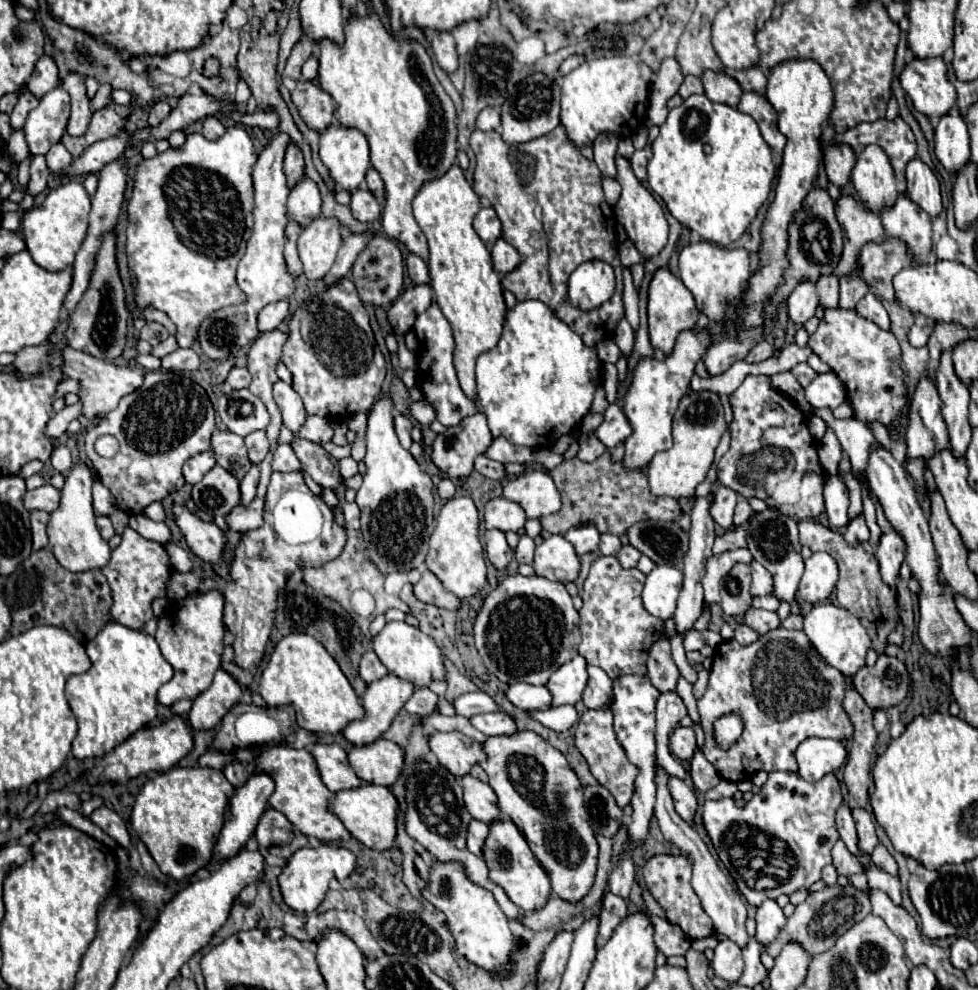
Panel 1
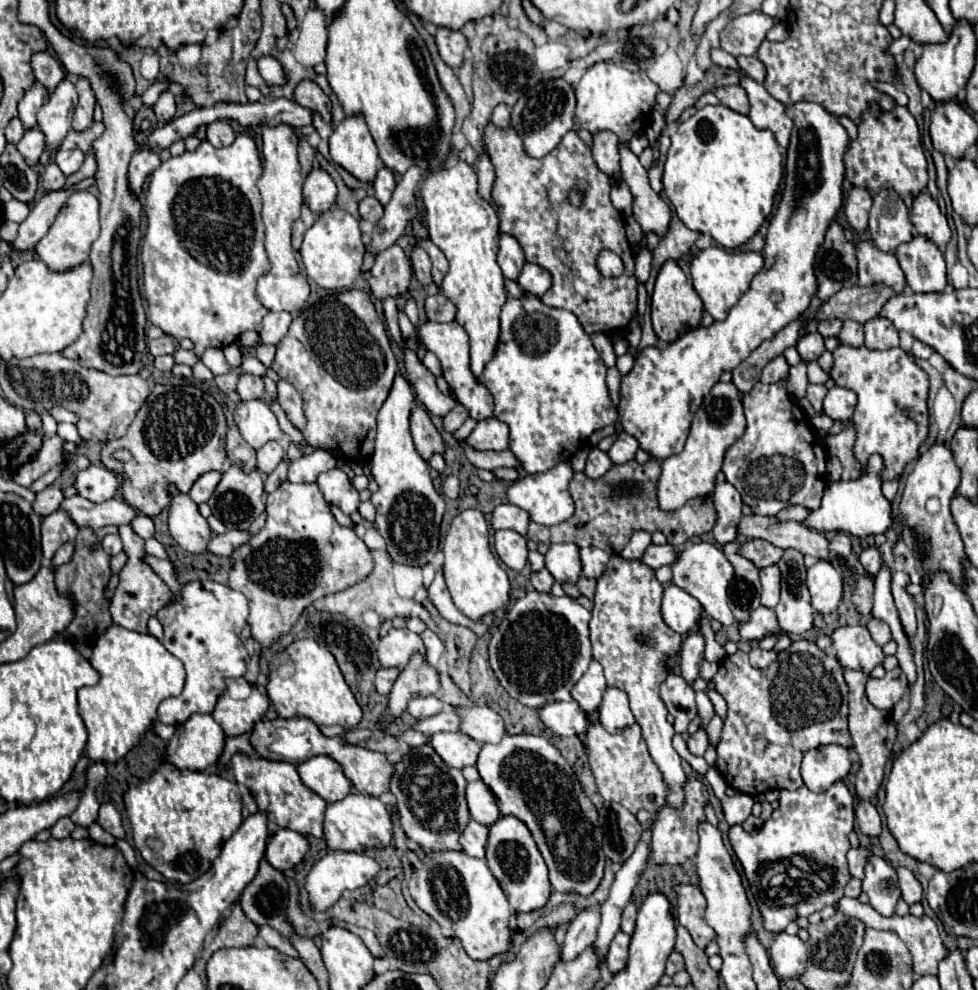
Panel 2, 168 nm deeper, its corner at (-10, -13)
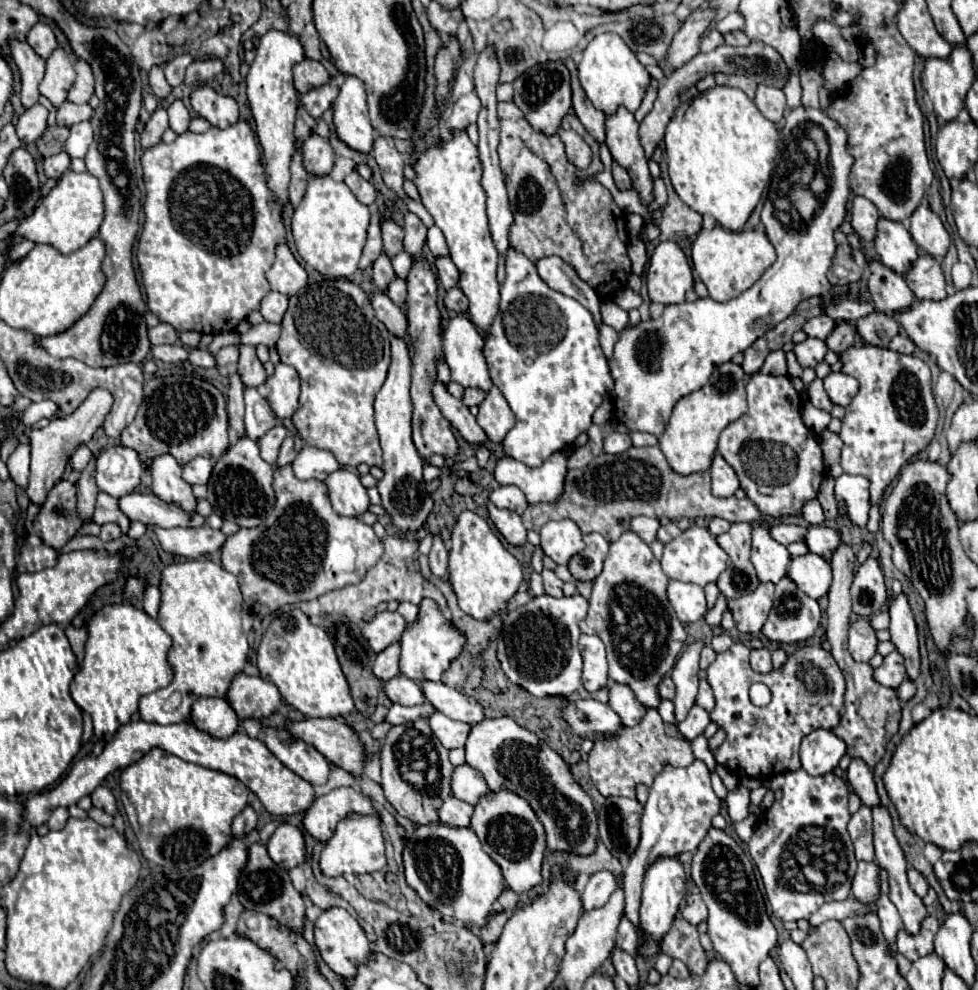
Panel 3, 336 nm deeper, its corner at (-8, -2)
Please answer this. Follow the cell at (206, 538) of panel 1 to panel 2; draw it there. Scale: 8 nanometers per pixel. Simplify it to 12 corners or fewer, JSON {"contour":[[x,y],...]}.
{"contour":[[169,487],[169,531],[189,553],[205,553],[207,519]]}

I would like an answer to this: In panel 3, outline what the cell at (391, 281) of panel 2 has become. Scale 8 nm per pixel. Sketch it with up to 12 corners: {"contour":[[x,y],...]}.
{"contour":[[383,222],[383,252],[395,258],[403,250],[403,230]]}

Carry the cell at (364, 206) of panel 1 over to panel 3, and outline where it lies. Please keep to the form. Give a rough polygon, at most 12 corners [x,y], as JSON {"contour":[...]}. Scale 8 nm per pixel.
{"contour":[[357,172],[345,178],[359,202],[371,206],[377,190]]}

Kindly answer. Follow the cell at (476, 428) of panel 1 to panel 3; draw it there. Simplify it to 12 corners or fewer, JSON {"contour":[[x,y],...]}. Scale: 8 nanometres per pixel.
{"contour":[[493,386],[479,404],[477,424],[501,442],[515,416]]}

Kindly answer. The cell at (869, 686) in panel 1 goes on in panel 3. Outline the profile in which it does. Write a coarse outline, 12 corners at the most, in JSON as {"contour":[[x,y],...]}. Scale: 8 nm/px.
{"contour":[[897,650],[875,668],[879,684],[897,690],[907,678],[903,656]]}

